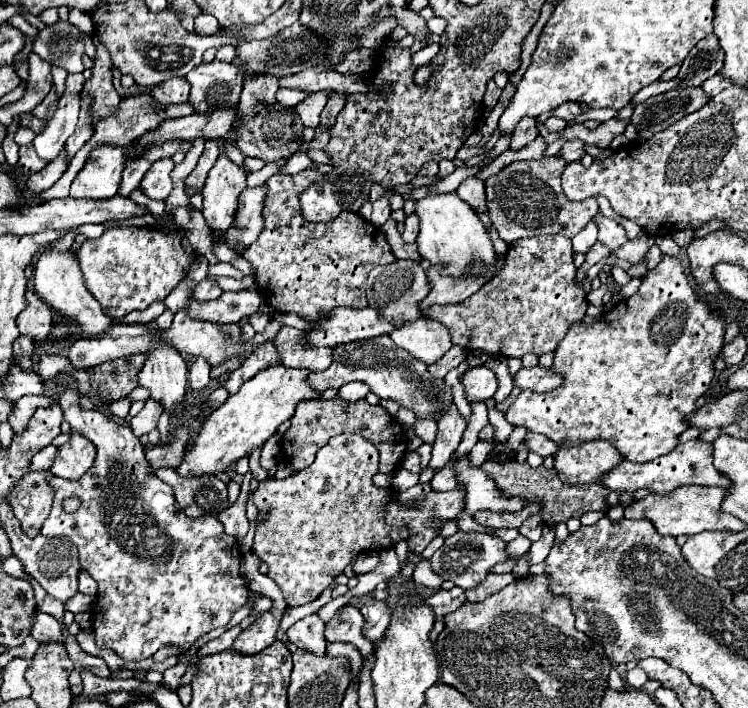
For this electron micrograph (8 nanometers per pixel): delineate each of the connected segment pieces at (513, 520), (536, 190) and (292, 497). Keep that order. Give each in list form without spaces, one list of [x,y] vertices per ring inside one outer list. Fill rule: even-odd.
[[[528,502],[528,508],[524,508],[518,514],[492,514],[492,512],[478,512],[474,516],[474,520],[482,526],[490,526],[490,528],[518,528],[528,516],[538,512],[538,504]]]
[[[550,156],[528,162],[512,162],[486,180],[488,216],[506,244],[540,234],[562,234],[566,238],[574,238],[574,234],[578,234],[592,220],[598,212],[598,202],[594,198],[570,202],[560,186],[560,174],[564,168],[566,162],[560,156]],[[552,210],[558,218],[552,218]]]
[[[340,434],[340,436],[334,436],[324,448],[318,450],[316,460],[314,460],[308,468],[298,470],[298,472],[294,472],[290,478],[284,478],[284,480],[266,478],[264,482],[258,484],[258,490],[252,494],[252,500],[254,500],[254,504],[258,506],[258,510],[260,510],[260,512],[268,512],[268,516],[266,516],[266,520],[262,520],[262,522],[256,526],[256,540],[254,540],[254,548],[252,548],[252,550],[258,554],[258,558],[260,558],[262,562],[268,564],[268,576],[280,586],[280,590],[284,592],[284,598],[286,598],[286,602],[288,602],[290,606],[300,606],[300,604],[308,604],[308,602],[316,600],[316,598],[320,596],[320,592],[326,590],[326,588],[332,584],[334,576],[342,574],[344,568],[352,562],[352,558],[358,556],[360,552],[382,552],[384,548],[394,548],[398,542],[404,540],[404,542],[408,544],[410,552],[414,552],[414,554],[420,556],[420,554],[424,552],[424,548],[430,544],[430,540],[440,534],[440,526],[442,526],[444,522],[448,522],[448,520],[458,520],[460,512],[464,510],[464,492],[460,492],[458,488],[454,488],[454,490],[450,490],[450,492],[434,492],[434,490],[432,490],[430,494],[426,494],[426,498],[418,498],[416,502],[410,502],[410,506],[404,508],[404,506],[398,504],[397,494],[392,488],[377,488],[372,484],[372,476],[378,472],[378,462],[380,462],[378,450],[376,450],[376,446],[372,446],[372,442],[368,442],[368,440],[364,440],[364,438],[356,436],[356,434]]]

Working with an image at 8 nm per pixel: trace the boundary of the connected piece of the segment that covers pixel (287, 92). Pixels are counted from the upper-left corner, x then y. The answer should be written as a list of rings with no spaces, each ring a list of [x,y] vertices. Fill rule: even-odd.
[[[280,88],[280,90],[276,92],[276,100],[278,100],[280,104],[284,104],[284,106],[296,106],[296,104],[300,104],[308,94],[310,94],[310,92],[298,90],[298,88]]]

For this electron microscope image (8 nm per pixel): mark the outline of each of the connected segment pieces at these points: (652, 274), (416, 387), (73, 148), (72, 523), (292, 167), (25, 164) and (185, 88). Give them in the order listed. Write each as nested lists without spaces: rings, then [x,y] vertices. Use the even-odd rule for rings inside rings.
[[[664,256],[662,262],[650,270],[644,278],[642,278],[642,286],[640,290],[628,298],[628,300],[620,300],[612,312],[606,312],[598,318],[590,318],[586,316],[580,324],[572,326],[568,330],[568,334],[564,336],[564,340],[558,344],[556,348],[556,356],[554,356],[554,366],[552,370],[562,374],[564,376],[564,384],[556,390],[550,390],[550,392],[532,392],[532,390],[522,390],[514,402],[510,404],[510,408],[504,412],[506,420],[512,424],[512,426],[524,426],[526,430],[530,432],[538,432],[538,434],[544,434],[548,436],[550,440],[554,440],[556,444],[580,444],[580,442],[588,442],[588,440],[608,440],[622,456],[624,460],[630,460],[634,464],[646,464],[658,456],[664,456],[668,452],[672,452],[678,444],[678,436],[690,428],[688,424],[688,416],[692,412],[696,412],[696,400],[700,396],[704,396],[704,392],[710,388],[712,384],[712,378],[714,378],[714,360],[718,358],[722,346],[724,346],[724,332],[726,332],[726,320],[724,316],[714,310],[714,306],[710,302],[704,302],[696,296],[694,288],[690,286],[682,266],[680,266],[680,260],[678,258],[670,258],[670,256]]]
[[[388,336],[332,346],[330,368],[324,372],[312,372],[314,388],[340,388],[348,382],[364,382],[378,398],[396,400],[400,406],[414,410],[416,416],[434,416],[434,420],[438,420],[440,412],[452,402],[452,388],[444,380],[432,378],[426,370],[426,364],[412,360],[412,356],[408,356],[408,352],[402,348],[396,348]]]
[[[84,96],[82,98],[82,110],[80,110],[80,120],[78,120],[78,126],[76,126],[76,132],[68,138],[66,142],[66,150],[68,150],[68,158],[72,158],[94,134],[94,126],[92,126],[92,108],[94,100],[92,96]]]
[[[60,384],[58,402],[64,410],[64,420],[72,428],[86,428],[86,438],[98,448],[94,466],[76,482],[62,480],[46,472],[46,482],[54,490],[54,502],[40,534],[56,538],[66,536],[78,546],[80,566],[98,582],[98,594],[92,608],[92,628],[98,648],[114,650],[122,660],[144,660],[162,646],[176,646],[190,650],[190,646],[214,628],[230,622],[232,614],[240,610],[250,596],[250,588],[240,572],[242,552],[238,540],[224,532],[216,516],[188,518],[168,484],[160,482],[144,456],[140,438],[128,426],[112,422],[98,410],[82,410],[78,406],[78,392],[68,384]],[[66,498],[80,498],[80,508],[68,514],[62,508]]]
[[[298,152],[289,158],[279,171],[281,174],[296,174],[302,170],[308,169],[313,161],[305,152]]]
[[[32,144],[20,146],[18,154],[20,154],[20,160],[18,160],[18,164],[14,168],[20,174],[34,174],[34,172],[40,172],[46,166],[46,160],[42,160],[40,156],[36,156],[36,150],[32,148]]]
[[[172,78],[172,80],[166,80],[166,82],[158,84],[158,86],[154,86],[150,90],[150,94],[158,102],[164,102],[164,104],[180,104],[180,102],[188,100],[190,84],[188,84],[186,78]]]

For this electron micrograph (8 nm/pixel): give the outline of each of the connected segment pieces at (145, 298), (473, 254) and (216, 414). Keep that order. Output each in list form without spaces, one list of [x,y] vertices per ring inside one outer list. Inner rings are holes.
[[[112,228],[98,240],[86,240],[76,250],[88,292],[100,302],[106,316],[120,320],[152,302],[162,302],[186,278],[196,252],[182,230],[162,234],[156,228]]]
[[[456,192],[450,194],[428,194],[422,200],[416,200],[414,214],[420,218],[420,232],[418,232],[418,252],[422,258],[430,260],[430,264],[448,264],[448,272],[464,274],[470,270],[470,266],[476,264],[476,274],[490,274],[494,272],[496,264],[496,252],[492,248],[492,242],[488,238],[488,232],[484,230],[482,222],[478,220],[476,212],[460,200]]]
[[[274,364],[266,370],[260,370],[254,378],[244,382],[236,394],[230,394],[228,400],[216,408],[206,422],[202,424],[200,434],[188,448],[182,464],[176,468],[182,476],[202,476],[228,470],[242,456],[260,448],[278,426],[292,418],[298,402],[316,400],[322,392],[314,390],[308,384],[308,368],[288,368],[284,364]]]

